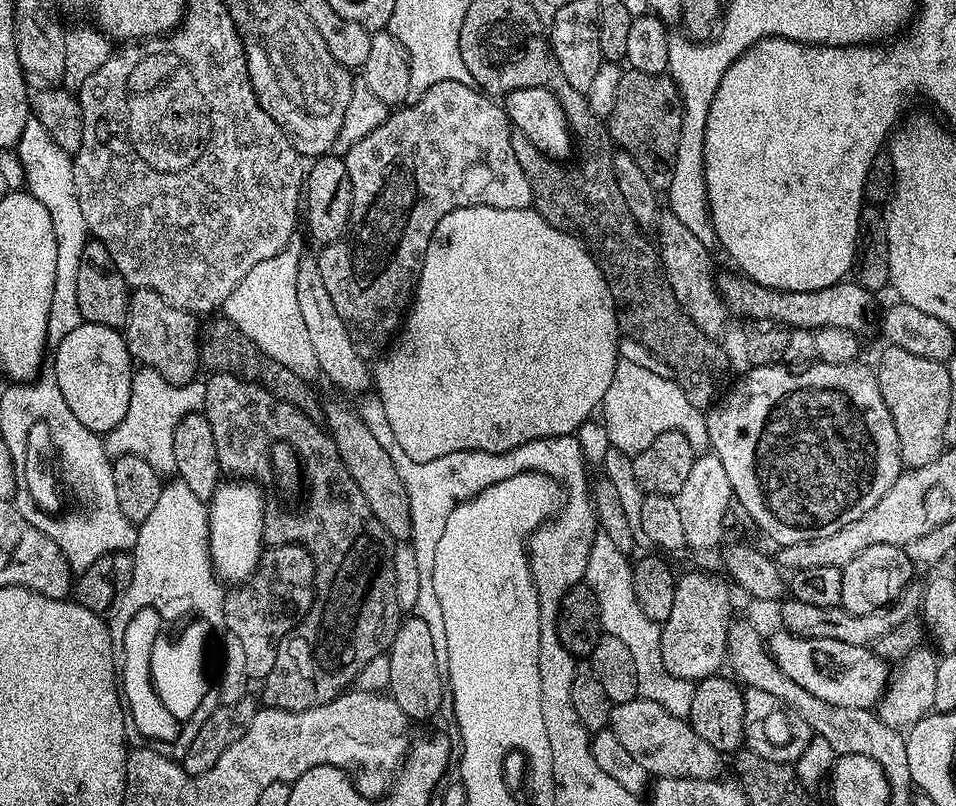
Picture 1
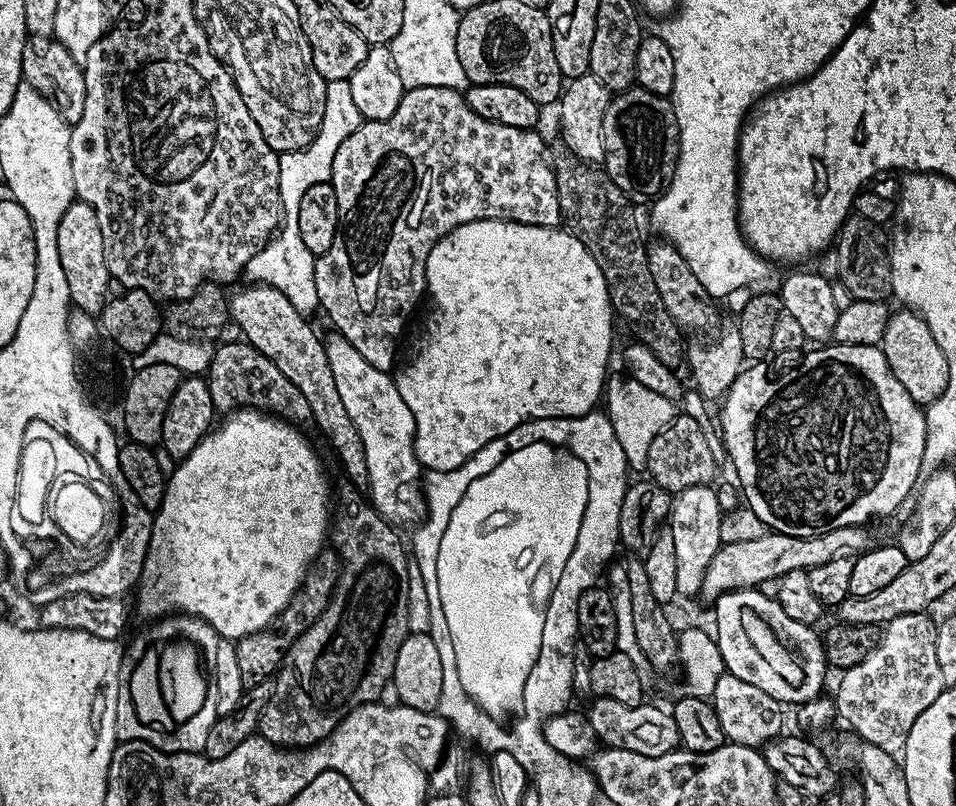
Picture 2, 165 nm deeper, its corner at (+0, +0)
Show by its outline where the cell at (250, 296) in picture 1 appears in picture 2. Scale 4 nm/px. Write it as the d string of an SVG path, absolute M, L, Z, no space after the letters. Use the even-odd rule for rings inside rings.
M347 80L328 81L328 110L324 121L320 124L318 134L304 148L293 152L280 153L278 162L278 190L282 198L283 221L268 245L250 262L246 262L243 275L254 284L269 284L274 290L286 294L290 298L290 306L305 314L312 314L320 308L318 290L314 286L314 270L316 256L302 242L302 234L298 234L298 206L302 206L302 194L310 190L310 186L329 183L332 179L334 154L338 154L338 146L358 130L362 122L360 112L352 104L350 86Z

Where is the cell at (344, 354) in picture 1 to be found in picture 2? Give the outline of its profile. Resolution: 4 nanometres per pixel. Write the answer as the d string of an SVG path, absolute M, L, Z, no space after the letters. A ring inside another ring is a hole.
M332 334L332 337L327 337L324 349L326 358L330 358L330 371L346 406L346 414L350 414L350 422L354 422L358 429L362 450L366 450L367 499L376 513L397 529L411 529L421 524L428 512L428 503L424 497L422 469L414 450L416 427L410 406L406 406L402 394L398 394L395 379L389 373L370 366L370 362L366 362L366 358L362 358L344 336Z

